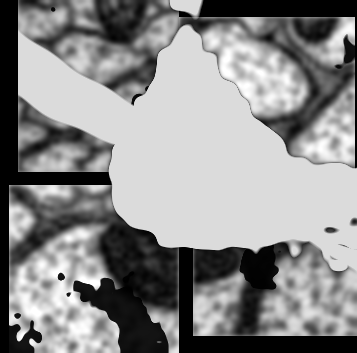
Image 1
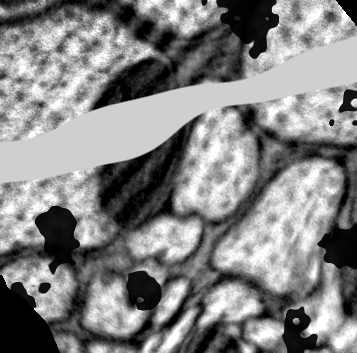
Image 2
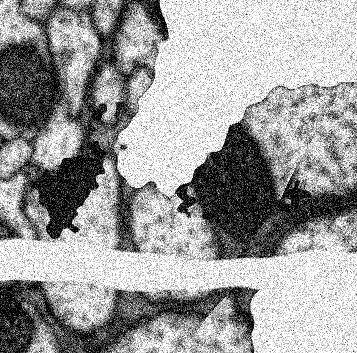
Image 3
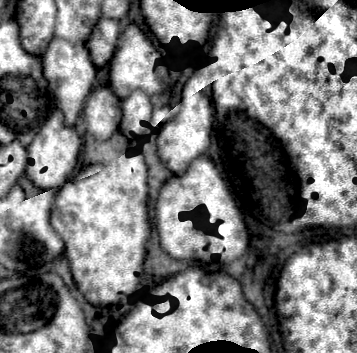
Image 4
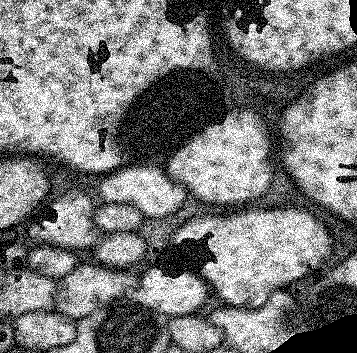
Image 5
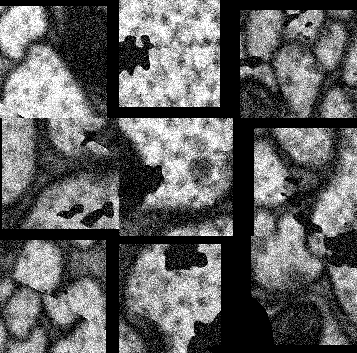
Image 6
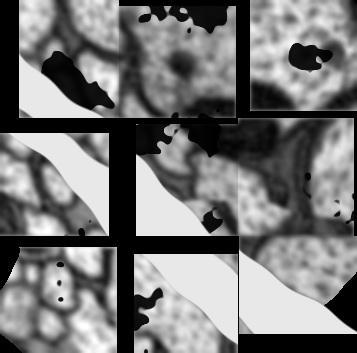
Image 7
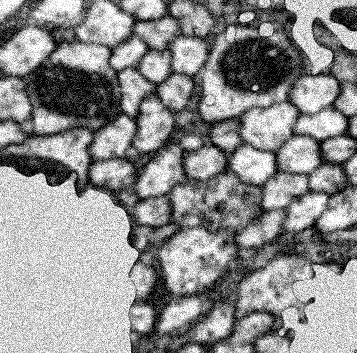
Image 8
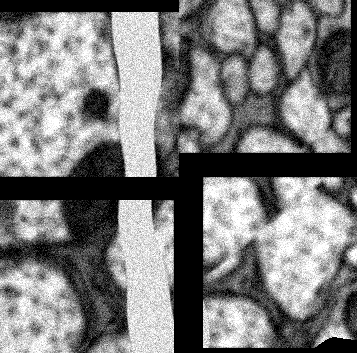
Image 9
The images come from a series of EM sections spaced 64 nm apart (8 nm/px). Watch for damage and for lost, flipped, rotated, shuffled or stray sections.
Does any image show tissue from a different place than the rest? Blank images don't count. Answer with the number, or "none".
8

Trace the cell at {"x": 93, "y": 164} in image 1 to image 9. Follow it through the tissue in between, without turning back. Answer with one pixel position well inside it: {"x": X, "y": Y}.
{"x": 233, "y": 72}

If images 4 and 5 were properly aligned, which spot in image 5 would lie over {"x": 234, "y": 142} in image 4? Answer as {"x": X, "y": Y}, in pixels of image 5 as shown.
{"x": 145, "y": 142}

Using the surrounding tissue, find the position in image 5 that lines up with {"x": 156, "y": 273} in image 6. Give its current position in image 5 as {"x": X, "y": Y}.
{"x": 264, "y": 39}

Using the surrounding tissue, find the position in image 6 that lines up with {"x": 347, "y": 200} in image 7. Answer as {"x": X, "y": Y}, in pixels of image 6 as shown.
{"x": 163, "y": 299}

